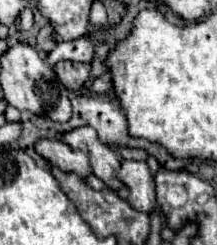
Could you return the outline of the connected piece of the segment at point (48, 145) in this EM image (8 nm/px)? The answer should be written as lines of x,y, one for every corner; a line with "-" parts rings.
39,139
35,143
35,151
47,159
53,167
59,167
67,173
77,173
79,177
87,177
91,173
87,155
79,149
71,149
67,143
59,139

